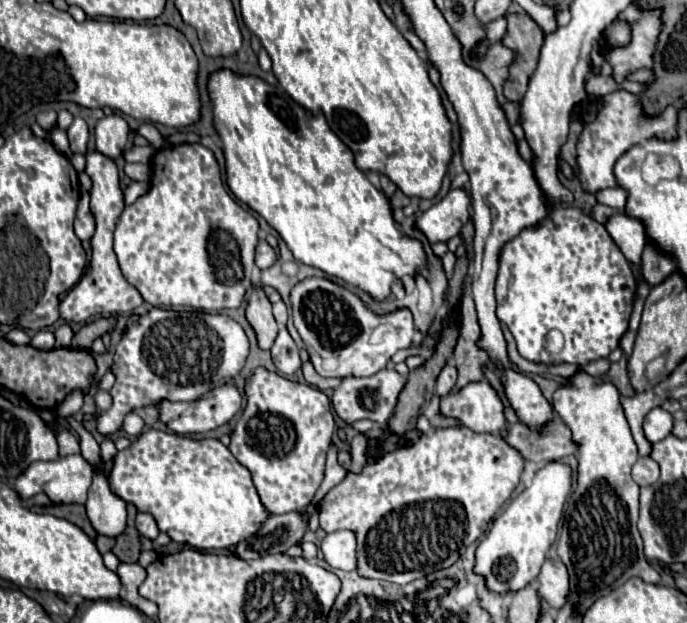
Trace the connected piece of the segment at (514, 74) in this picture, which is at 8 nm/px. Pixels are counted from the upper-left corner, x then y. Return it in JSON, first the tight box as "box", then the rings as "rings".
{"box":[502,14,544,102],"rings":[[[506,14],[508,30],[502,40],[504,46],[514,50],[514,60],[510,64],[508,80],[504,82],[504,96],[510,102],[520,102],[524,98],[528,80],[536,70],[538,52],[544,42],[542,30],[526,14]]]}

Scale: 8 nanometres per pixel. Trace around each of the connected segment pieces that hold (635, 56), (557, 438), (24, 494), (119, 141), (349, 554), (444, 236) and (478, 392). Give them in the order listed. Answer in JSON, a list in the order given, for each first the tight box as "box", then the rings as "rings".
[{"box":[606,2,664,82],"rings":[[[632,2],[618,14],[618,20],[624,20],[632,26],[632,38],[626,46],[616,46],[606,54],[608,64],[614,70],[612,78],[616,82],[624,82],[628,80],[628,74],[654,64],[656,44],[664,28],[662,12],[662,8],[642,10]]]},{"box":[504,422,574,462],"rings":[[[550,422],[544,432],[530,432],[524,424],[510,424],[504,440],[530,462],[550,462],[574,454],[570,430],[562,422]]]},{"box":[14,454,94,504],"rings":[[[82,454],[58,458],[54,462],[32,462],[28,470],[16,478],[14,490],[22,500],[38,492],[46,492],[54,504],[84,504],[86,492],[92,484],[92,474],[94,474],[94,468],[82,458]]]},{"box":[94,114,128,158],"rings":[[[110,114],[98,120],[94,128],[96,148],[108,158],[116,158],[122,154],[128,142],[128,124],[120,114]]]},{"box":[322,530,356,570],"rings":[[[338,530],[338,532],[330,532],[326,534],[326,538],[322,540],[322,554],[324,560],[332,566],[332,568],[340,568],[340,570],[356,570],[356,556],[354,556],[354,534],[350,530]]]},{"box":[416,188,470,244],"rings":[[[458,188],[450,190],[438,204],[428,208],[416,218],[416,230],[420,230],[430,244],[436,242],[448,242],[454,238],[462,224],[468,220],[470,210],[470,198],[468,194]]]},{"box":[440,382,506,434],"rings":[[[470,382],[440,398],[440,414],[458,420],[474,432],[502,434],[506,430],[504,406],[488,382]]]}]

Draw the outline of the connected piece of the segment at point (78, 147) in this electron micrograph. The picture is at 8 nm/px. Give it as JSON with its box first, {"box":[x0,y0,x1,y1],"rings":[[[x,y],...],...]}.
{"box":[66,118,88,154],"rings":[[[74,118],[70,128],[66,130],[68,140],[70,140],[70,150],[84,154],[88,148],[88,126],[82,118]]]}

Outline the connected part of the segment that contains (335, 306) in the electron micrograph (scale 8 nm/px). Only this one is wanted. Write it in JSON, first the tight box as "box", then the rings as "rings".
{"box":[290,278,414,376],"rings":[[[328,278],[300,280],[290,292],[290,304],[294,326],[320,376],[372,376],[414,338],[414,320],[408,308],[376,314],[354,292]]]}

